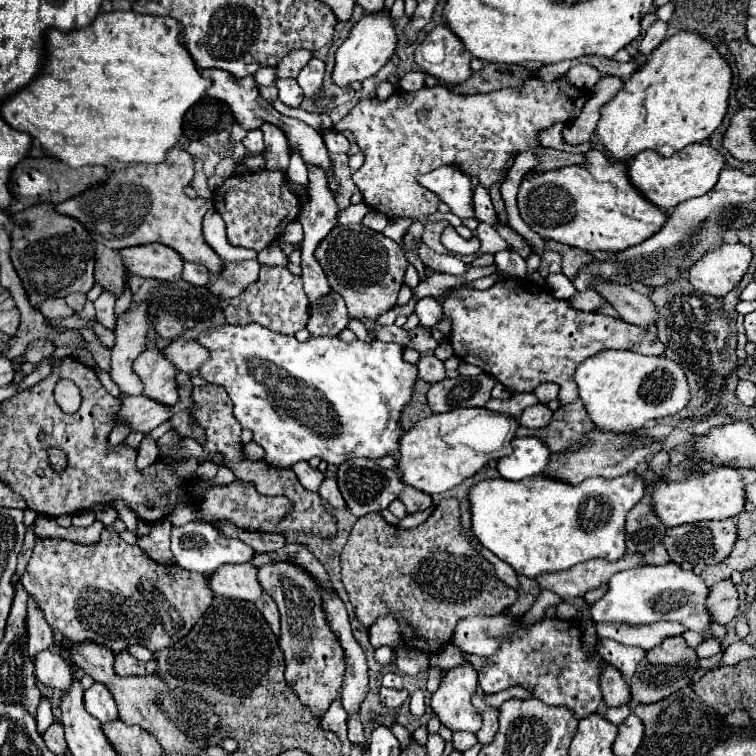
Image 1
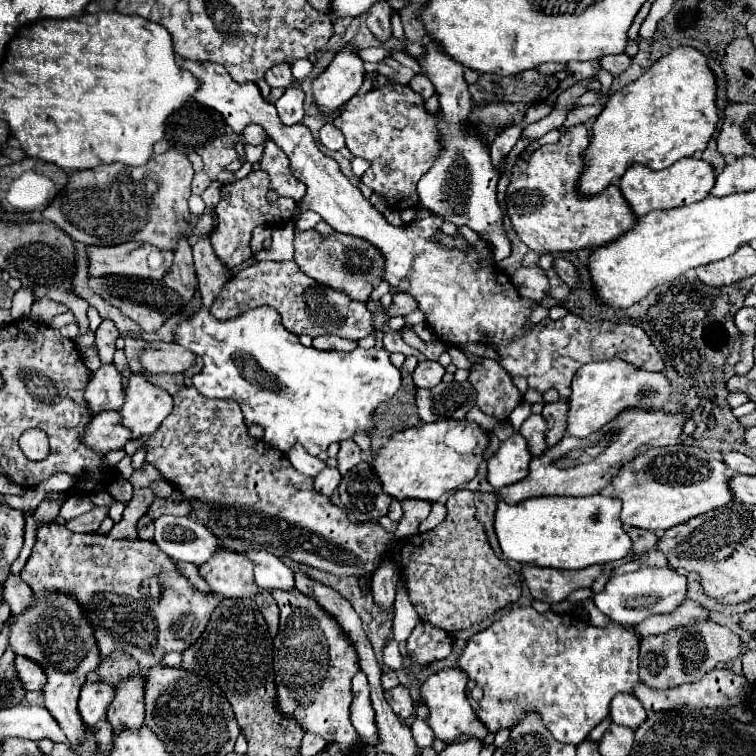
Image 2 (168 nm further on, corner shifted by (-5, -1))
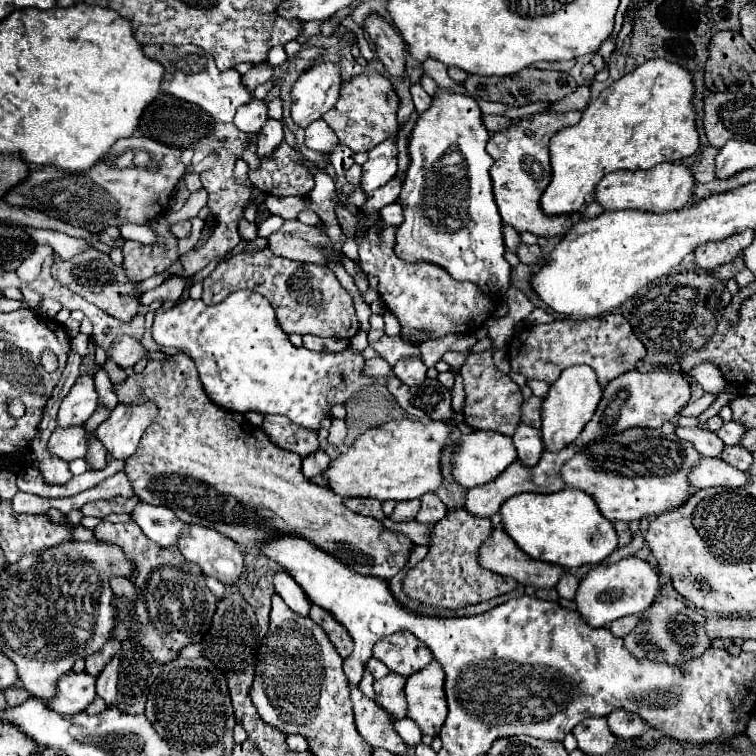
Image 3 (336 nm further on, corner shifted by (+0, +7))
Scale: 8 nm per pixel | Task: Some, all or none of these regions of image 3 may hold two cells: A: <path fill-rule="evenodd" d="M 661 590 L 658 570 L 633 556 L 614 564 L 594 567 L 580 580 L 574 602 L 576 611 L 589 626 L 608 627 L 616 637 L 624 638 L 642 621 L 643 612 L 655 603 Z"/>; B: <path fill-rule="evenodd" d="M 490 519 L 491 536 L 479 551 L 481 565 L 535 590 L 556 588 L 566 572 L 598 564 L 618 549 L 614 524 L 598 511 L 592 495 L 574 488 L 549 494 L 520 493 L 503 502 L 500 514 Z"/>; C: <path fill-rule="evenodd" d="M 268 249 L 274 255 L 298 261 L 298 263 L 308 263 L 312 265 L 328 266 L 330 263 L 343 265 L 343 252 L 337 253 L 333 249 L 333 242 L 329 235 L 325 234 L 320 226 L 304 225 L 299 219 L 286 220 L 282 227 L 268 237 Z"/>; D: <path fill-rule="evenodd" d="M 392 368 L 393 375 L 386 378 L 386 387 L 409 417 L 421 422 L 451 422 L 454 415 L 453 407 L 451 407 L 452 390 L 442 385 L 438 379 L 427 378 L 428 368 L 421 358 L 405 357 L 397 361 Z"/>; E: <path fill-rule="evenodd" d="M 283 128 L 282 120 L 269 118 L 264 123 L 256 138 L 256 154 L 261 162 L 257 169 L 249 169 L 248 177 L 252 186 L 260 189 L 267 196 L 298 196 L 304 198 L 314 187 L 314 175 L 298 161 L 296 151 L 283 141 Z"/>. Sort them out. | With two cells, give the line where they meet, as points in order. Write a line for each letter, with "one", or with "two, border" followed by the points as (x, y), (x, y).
A: two, border (641, 614), (627, 614), (624, 617), (616, 618), (609, 626)
B: two, border (500, 514), (501, 527), (530, 557), (553, 562), (569, 570)
C: one
D: two, border (393, 374), (410, 385), (420, 383), (426, 378)
E: two, border (282, 140), (269, 154), (260, 158)

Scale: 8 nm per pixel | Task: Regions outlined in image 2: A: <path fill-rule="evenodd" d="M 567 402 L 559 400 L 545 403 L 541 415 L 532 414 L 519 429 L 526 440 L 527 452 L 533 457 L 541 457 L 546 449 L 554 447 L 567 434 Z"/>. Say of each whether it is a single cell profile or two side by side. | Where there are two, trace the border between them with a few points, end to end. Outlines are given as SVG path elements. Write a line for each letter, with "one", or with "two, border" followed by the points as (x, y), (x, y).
A: two, border (541, 415), (546, 424), (544, 440), (548, 448)

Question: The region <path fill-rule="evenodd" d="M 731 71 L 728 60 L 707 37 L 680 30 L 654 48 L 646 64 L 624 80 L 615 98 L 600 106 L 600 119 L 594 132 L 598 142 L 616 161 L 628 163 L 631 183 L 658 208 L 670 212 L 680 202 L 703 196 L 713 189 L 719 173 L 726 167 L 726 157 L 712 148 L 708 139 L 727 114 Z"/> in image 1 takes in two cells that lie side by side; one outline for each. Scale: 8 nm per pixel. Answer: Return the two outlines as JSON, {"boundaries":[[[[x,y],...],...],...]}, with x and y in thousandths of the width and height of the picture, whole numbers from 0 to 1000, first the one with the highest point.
{"boundaries":[[[[899,40],[865,63],[854,85],[825,106],[813,130],[794,140],[794,157],[786,177],[802,202],[815,213],[828,214],[849,198],[868,198],[878,208],[885,208],[909,192],[937,187],[962,151],[962,132],[970,103],[967,94],[963,79],[935,49],[919,41]]],[[[930,187],[909,192],[885,208],[878,208],[868,198],[849,198],[829,216],[837,246],[866,272],[886,280],[899,267],[930,259],[940,253],[951,235],[951,229],[960,221],[960,208],[951,198],[942,196],[937,187]]]]}

